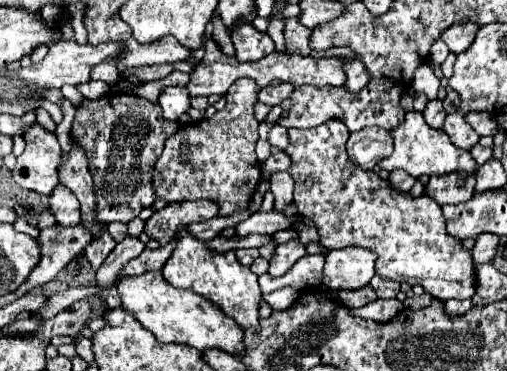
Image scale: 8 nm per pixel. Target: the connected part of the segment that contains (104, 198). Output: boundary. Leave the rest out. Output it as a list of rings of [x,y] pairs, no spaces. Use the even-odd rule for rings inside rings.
[[[110,92],[100,100],[86,100],[76,108],[72,138],[84,148],[88,158],[88,170],[94,178],[98,198],[96,216],[100,222],[118,220],[128,224],[144,208],[154,204],[154,162],[160,158],[166,138],[178,128],[178,122],[170,122],[162,116],[160,104],[126,92]]]

